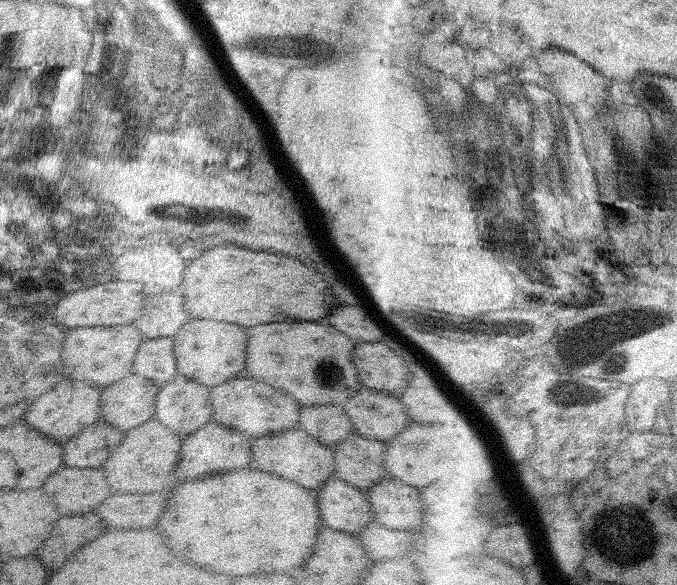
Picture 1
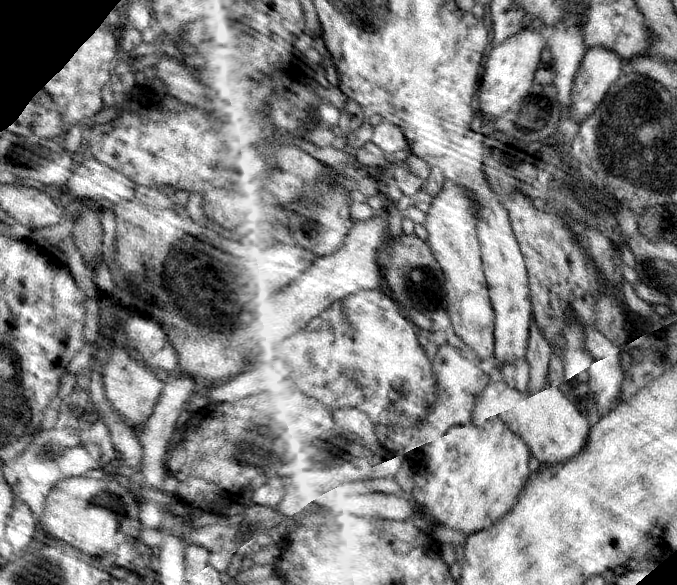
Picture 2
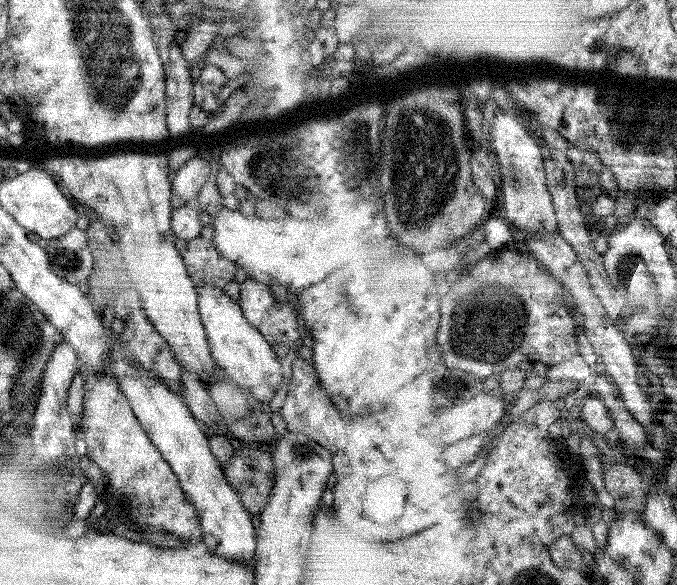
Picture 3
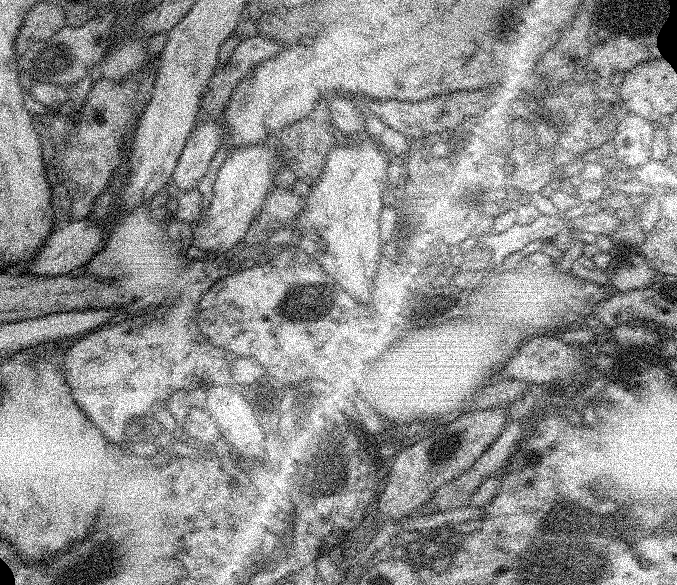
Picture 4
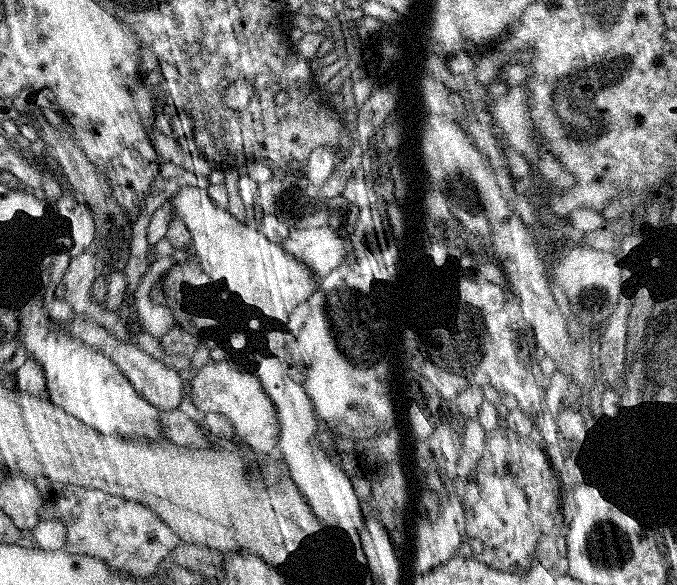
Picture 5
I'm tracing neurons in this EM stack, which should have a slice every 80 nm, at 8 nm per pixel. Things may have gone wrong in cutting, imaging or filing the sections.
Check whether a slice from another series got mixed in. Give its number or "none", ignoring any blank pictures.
1

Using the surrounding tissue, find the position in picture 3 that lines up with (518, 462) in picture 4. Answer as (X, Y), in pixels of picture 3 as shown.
(541, 111)

